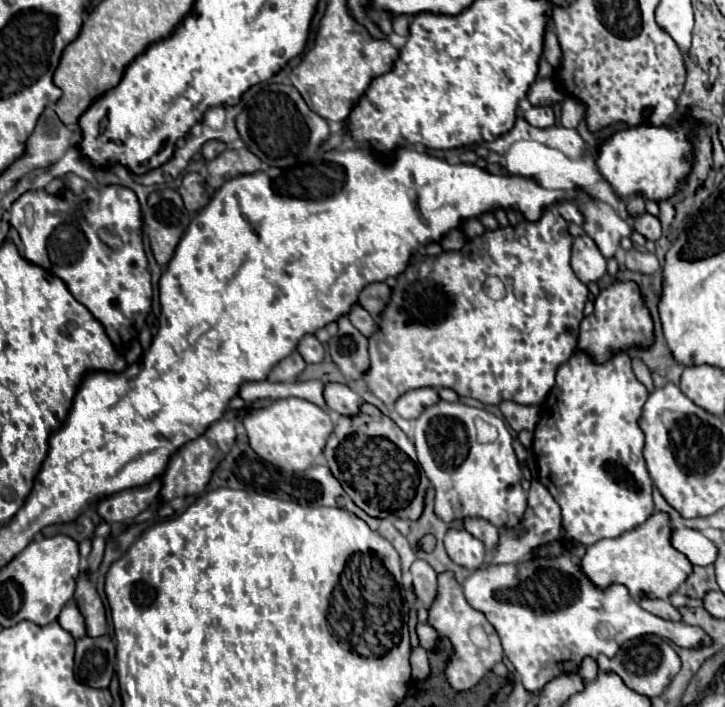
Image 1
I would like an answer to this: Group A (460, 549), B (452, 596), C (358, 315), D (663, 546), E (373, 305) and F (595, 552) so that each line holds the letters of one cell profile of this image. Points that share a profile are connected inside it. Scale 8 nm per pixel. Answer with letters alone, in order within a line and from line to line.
A
B
C
D F
E

